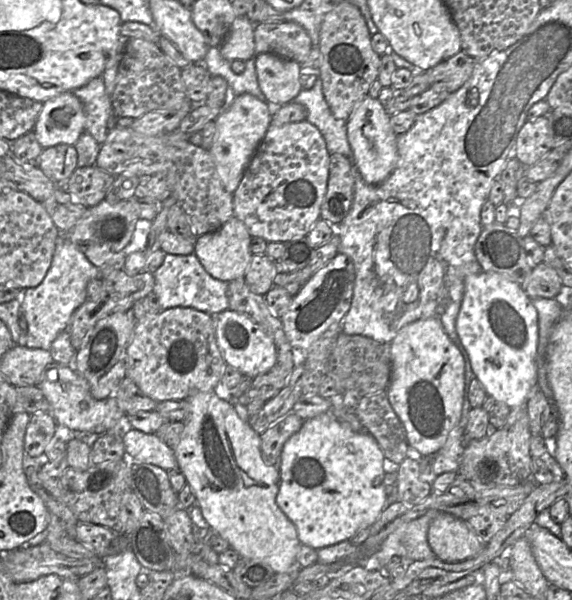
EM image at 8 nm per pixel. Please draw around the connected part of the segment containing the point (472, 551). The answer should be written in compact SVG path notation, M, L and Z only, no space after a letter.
M447 512L431 521L427 540L434 556L447 563L472 558L485 546L466 521Z

